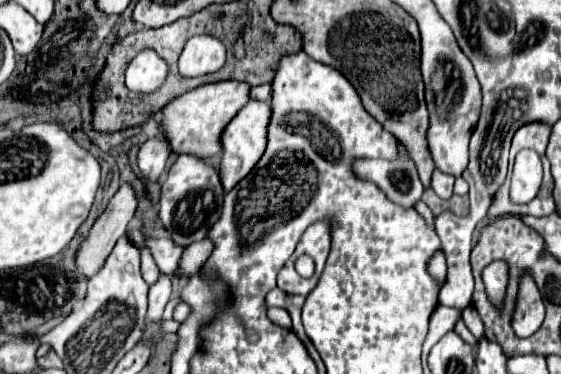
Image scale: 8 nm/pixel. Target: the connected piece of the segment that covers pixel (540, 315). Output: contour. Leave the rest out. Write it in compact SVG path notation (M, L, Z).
M524 270L520 274L520 282L518 282L518 296L516 296L516 308L512 314L512 330L516 332L516 336L530 336L534 334L542 320L544 320L544 304L542 298L534 286L534 278L532 274L528 274L528 270Z

